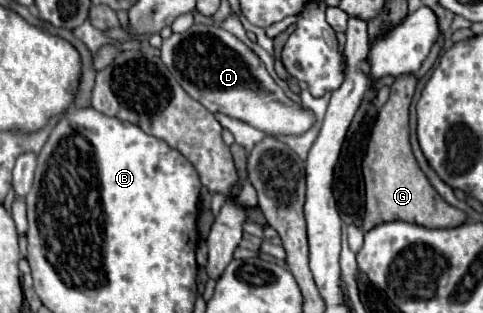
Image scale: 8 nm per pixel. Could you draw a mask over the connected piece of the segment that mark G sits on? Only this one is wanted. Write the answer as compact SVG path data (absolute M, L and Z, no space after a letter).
M410 73L410 75L396 77L396 81L390 85L390 97L380 109L376 125L372 127L372 137L368 141L368 149L366 149L364 165L362 165L364 183L366 183L366 215L364 215L362 231L374 229L376 225L386 221L408 221L408 223L416 223L416 225L432 227L432 229L456 227L466 221L466 213L460 213L460 209L452 209L452 205L448 205L446 201L440 201L440 193L432 189L430 181L424 177L422 169L416 165L416 159L412 155L410 139L408 139L408 109L410 109L414 91L416 91L416 75Z

